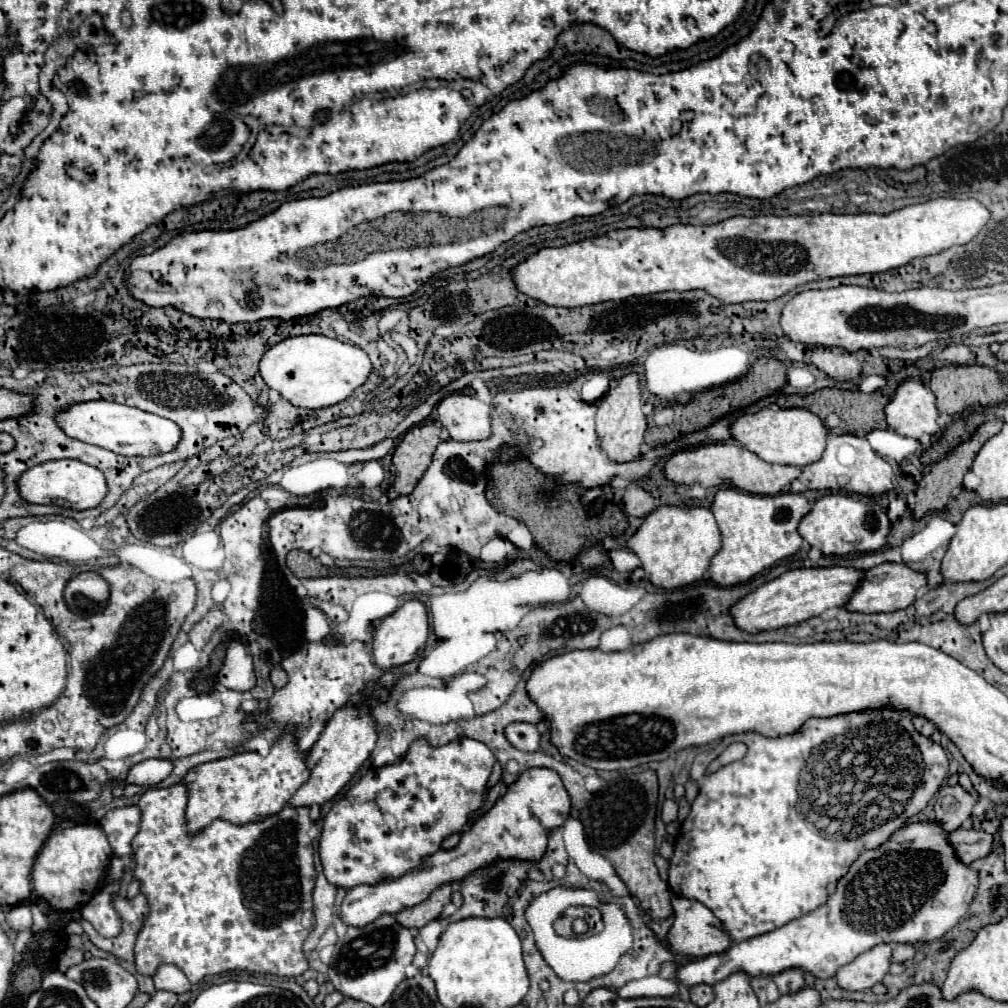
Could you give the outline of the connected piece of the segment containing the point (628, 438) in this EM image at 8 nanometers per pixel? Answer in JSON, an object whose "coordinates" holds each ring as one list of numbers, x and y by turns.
{"coordinates":[[627,374,621,380,617,380,617,388,611,390,609,398,599,406,597,412,597,436,601,450,609,456,613,462,631,462,639,454,644,455,649,450,643,445,643,434,647,428,647,420,641,412,641,386,637,374]]}

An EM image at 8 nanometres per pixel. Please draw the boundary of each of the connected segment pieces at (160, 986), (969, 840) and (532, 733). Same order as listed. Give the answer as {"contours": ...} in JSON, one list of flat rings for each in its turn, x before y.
{"contours":[[[161,964,157,968,157,974,153,976,153,982,155,982,157,990,167,990,167,992,175,992,175,994,183,994,183,992,191,990,187,976,173,964]],[[957,828,951,836,949,842,953,844,957,856,965,862,971,864,977,858,985,858,991,848,993,848,993,834,975,830,975,828]],[[525,722,509,724,505,730,505,736,517,750,537,752,541,748,541,734,535,724,525,724]]]}

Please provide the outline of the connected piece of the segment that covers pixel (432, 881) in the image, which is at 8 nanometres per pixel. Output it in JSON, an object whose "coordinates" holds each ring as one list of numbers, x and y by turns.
{"coordinates":[[529,768,517,782,507,786,503,798,483,814,471,828,461,836,461,842,453,850,439,850,419,862,411,872,403,874,399,880,383,880,379,884,359,884,351,888,341,904,341,920,347,926,367,926,383,914,397,914,403,908,411,908,423,902,435,888,445,882,459,882,469,872,487,866,503,858,519,860,539,860,547,850,549,832,569,818,569,794,555,770,549,768]]}

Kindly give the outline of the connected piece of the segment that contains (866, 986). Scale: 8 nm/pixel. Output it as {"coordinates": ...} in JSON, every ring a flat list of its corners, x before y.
{"coordinates":[[879,944,861,956,857,956,851,964,839,968,835,980,843,990,861,992,871,990,875,984,883,980,891,964,891,944]]}

